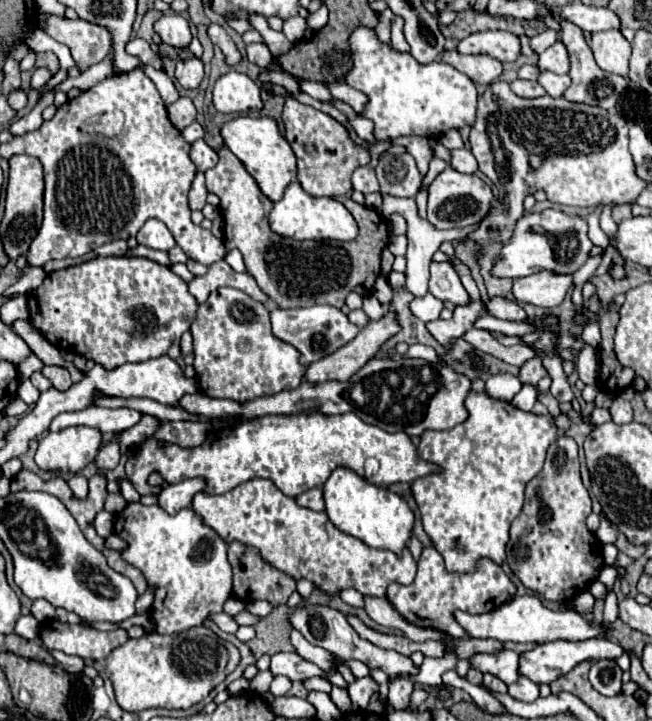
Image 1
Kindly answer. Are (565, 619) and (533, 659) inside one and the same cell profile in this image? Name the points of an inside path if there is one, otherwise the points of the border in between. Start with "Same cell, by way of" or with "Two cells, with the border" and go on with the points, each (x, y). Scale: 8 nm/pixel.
Two cells, with the border (537, 645), (561, 639), (571, 641), (582, 641), (590, 638), (603, 637)

